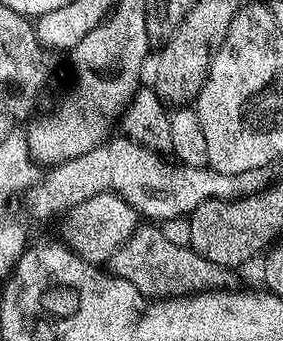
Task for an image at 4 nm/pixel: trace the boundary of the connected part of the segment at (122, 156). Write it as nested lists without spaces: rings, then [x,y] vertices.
[[[123,136],[105,140],[77,158],[65,158],[52,171],[45,173],[30,192],[32,214],[50,218],[80,202],[105,192],[120,194],[135,208],[137,215],[152,222],[188,216],[206,200],[244,198],[263,189],[264,170],[251,169],[240,173],[220,173],[212,167],[190,168],[169,162],[157,152],[146,149]]]

